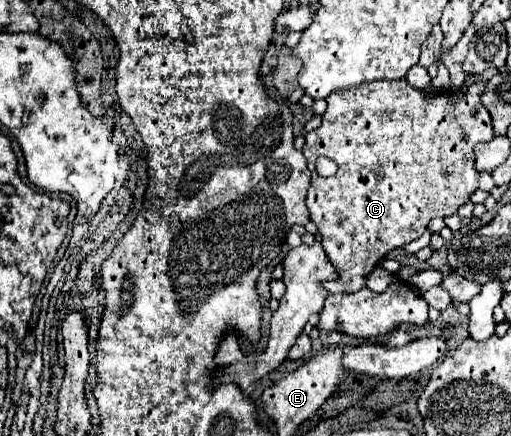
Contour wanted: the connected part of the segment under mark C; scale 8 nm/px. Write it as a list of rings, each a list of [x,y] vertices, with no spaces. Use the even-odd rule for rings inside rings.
[[[406,80],[370,82],[336,90],[326,98],[328,108],[322,116],[322,124],[306,134],[302,154],[312,172],[306,198],[310,220],[318,226],[322,246],[338,270],[338,280],[326,282],[328,292],[358,292],[366,286],[370,272],[390,250],[416,240],[432,218],[452,216],[462,204],[470,202],[470,196],[478,190],[480,176],[474,168],[474,146],[494,138],[490,112],[480,100],[484,84],[486,80],[470,84],[458,102],[452,102],[448,92],[428,94],[410,86]],[[320,156],[328,156],[338,164],[334,176],[324,178],[316,172],[316,158]]]

